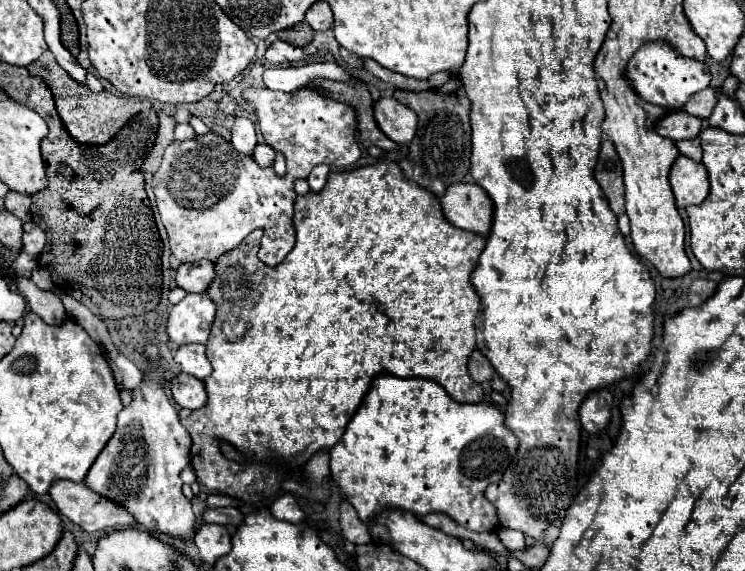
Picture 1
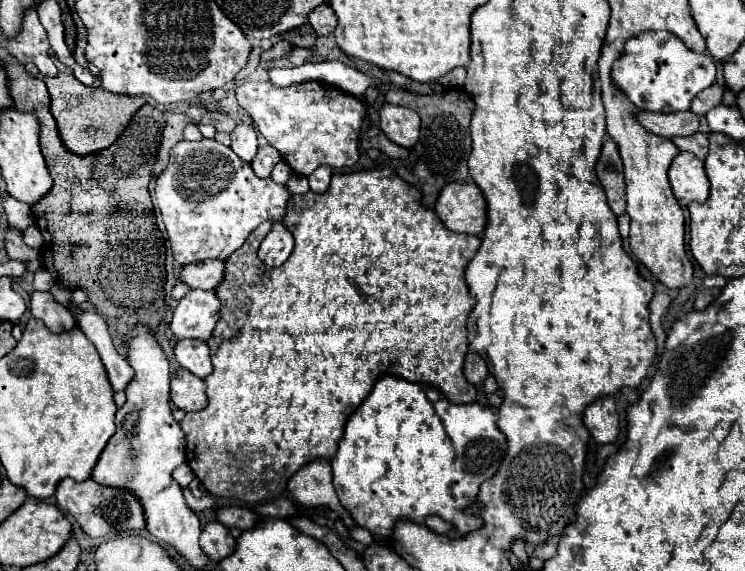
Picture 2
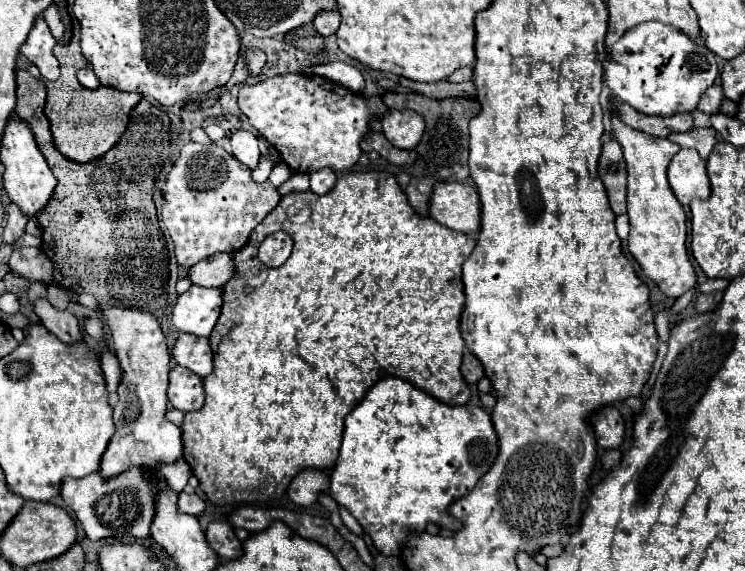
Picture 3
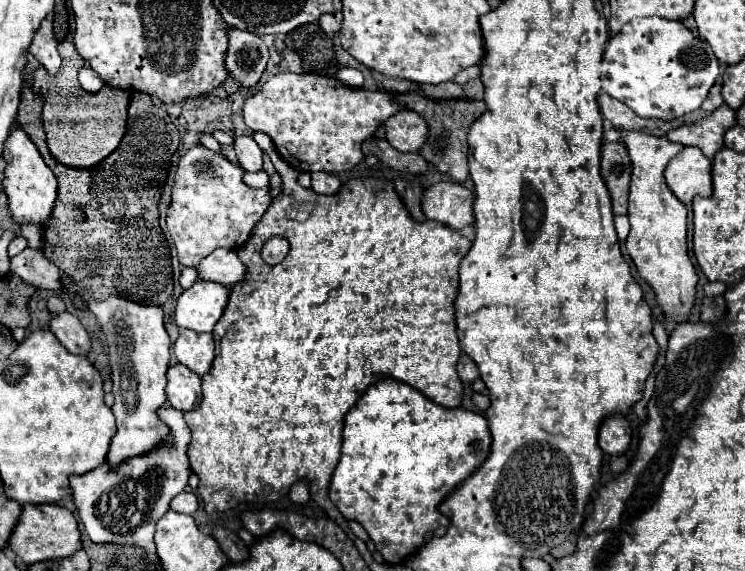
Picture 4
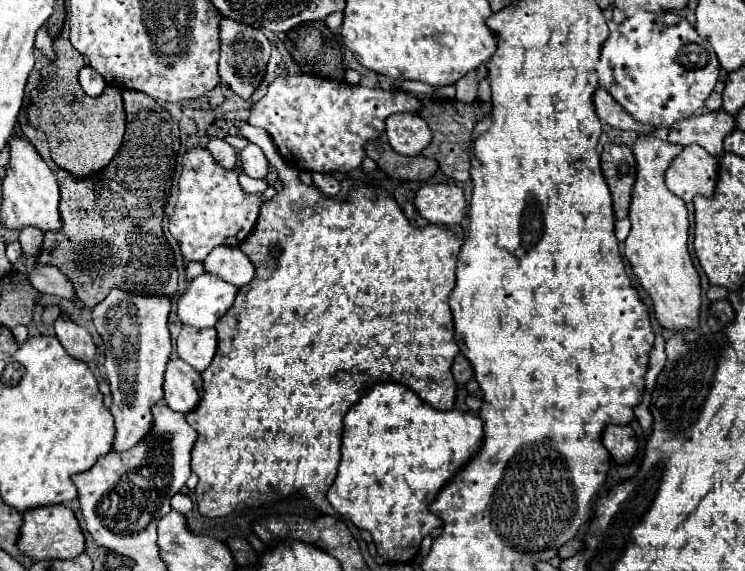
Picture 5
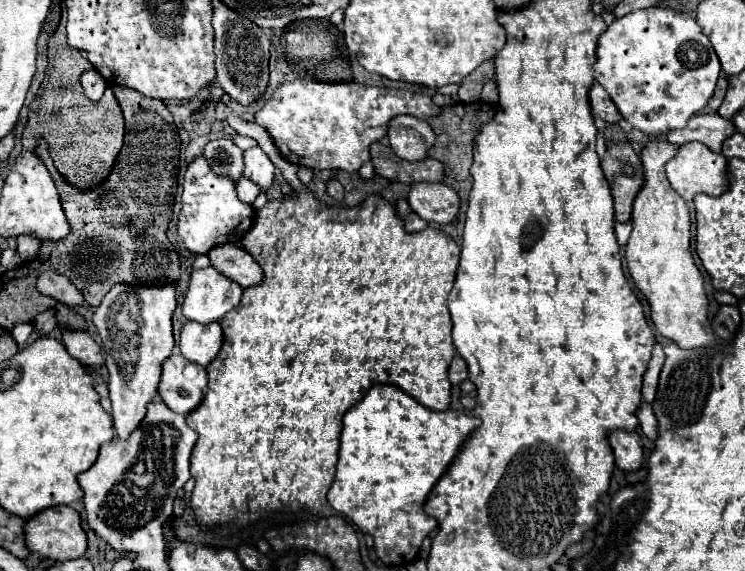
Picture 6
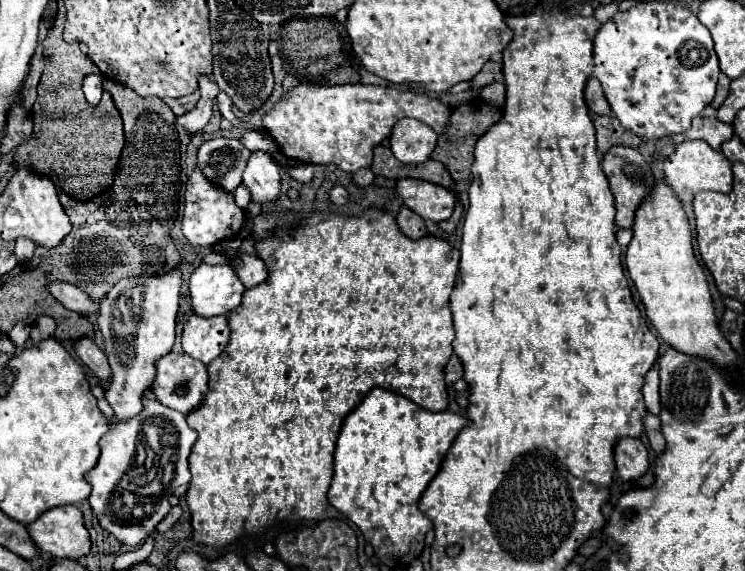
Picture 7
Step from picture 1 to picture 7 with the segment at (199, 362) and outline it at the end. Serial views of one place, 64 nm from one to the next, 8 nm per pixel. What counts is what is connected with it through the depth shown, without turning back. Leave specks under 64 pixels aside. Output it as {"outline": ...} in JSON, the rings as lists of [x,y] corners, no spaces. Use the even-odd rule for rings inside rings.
{"outline":[[[192,314],[184,324],[182,332],[182,348],[196,360],[210,364],[214,358],[222,354],[230,340],[230,328],[226,316],[198,316]]]}

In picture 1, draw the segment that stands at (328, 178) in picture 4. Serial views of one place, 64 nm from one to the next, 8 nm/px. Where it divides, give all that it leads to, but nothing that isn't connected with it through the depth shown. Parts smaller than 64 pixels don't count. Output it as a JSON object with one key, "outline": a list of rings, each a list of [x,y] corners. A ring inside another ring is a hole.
{"outline":[[[320,164],[320,166],[316,166],[316,168],[310,172],[308,184],[310,184],[312,192],[320,192],[320,190],[324,188],[326,178],[328,178],[328,172],[330,172],[330,166],[326,166],[326,164]]]}

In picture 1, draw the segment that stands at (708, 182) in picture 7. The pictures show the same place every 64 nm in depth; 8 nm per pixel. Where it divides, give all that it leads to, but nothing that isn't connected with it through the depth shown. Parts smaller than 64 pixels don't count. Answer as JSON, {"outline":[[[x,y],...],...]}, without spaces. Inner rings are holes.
{"outline":[[[680,154],[670,170],[670,186],[676,196],[676,206],[680,210],[690,204],[700,204],[702,200],[706,200],[710,190],[704,164]]]}

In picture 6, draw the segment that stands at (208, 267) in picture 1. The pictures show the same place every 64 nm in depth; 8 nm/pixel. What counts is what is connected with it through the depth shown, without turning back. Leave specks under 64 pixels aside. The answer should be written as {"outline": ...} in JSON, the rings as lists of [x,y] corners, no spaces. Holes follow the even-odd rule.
{"outline":[[[222,244],[212,248],[208,256],[212,260],[212,266],[216,266],[216,270],[228,274],[228,278],[236,280],[242,288],[260,284],[264,278],[260,264],[252,256],[248,256],[248,252],[244,252],[240,246]]]}

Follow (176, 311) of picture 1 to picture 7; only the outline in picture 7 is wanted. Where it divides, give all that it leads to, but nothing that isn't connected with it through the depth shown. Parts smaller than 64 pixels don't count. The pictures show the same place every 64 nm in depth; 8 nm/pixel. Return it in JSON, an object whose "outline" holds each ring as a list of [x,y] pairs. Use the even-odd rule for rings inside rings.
{"outline":[[[202,264],[190,276],[192,310],[200,316],[232,312],[244,294],[244,284],[232,266]]]}

